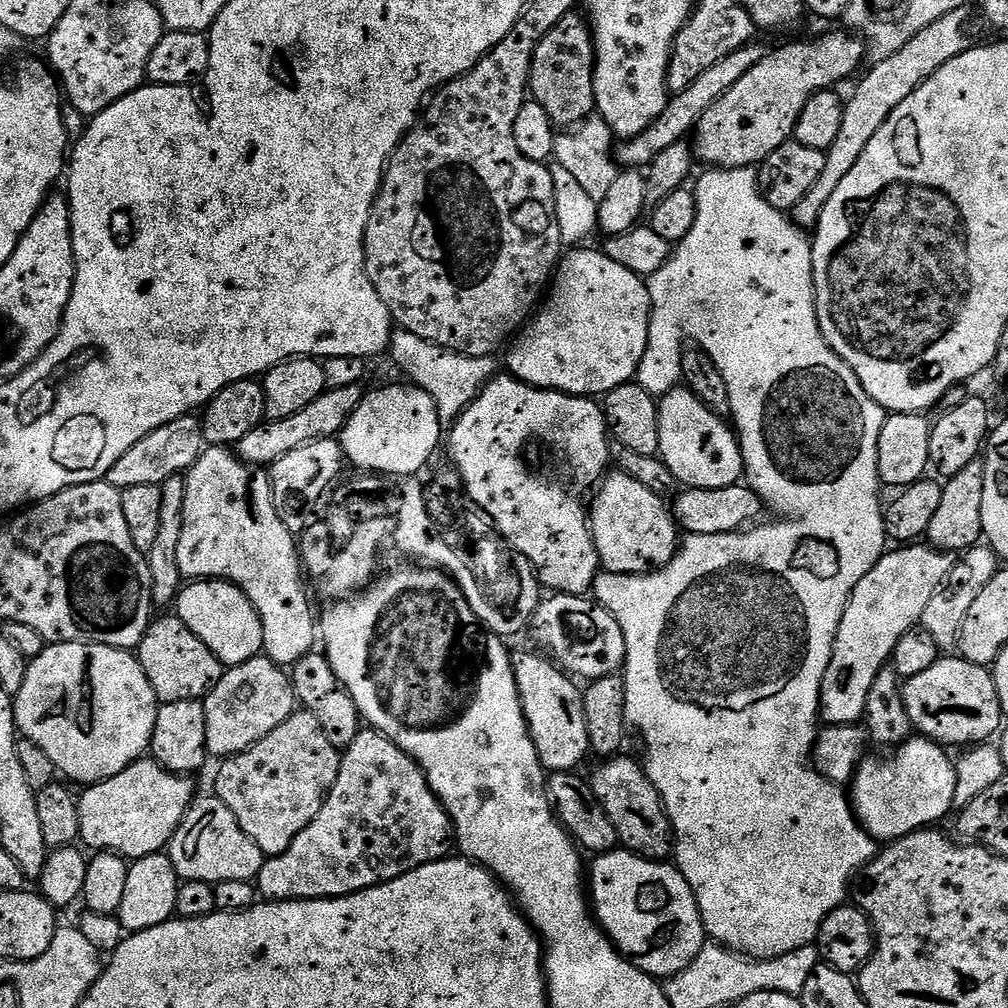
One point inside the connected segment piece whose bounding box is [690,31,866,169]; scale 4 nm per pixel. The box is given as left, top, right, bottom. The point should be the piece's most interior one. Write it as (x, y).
(759, 113)

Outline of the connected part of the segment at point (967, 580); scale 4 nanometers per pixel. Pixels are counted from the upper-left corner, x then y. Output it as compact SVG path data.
M977 546L969 548L967 552L963 553L953 563L952 569L946 574L946 578L942 578L938 590L934 590L934 595L930 597L926 610L922 610L922 618L919 622L919 627L924 628L926 634L930 634L930 638L934 638L934 642L938 642L941 650L952 650L959 645L962 622L966 622L966 610L970 610L970 605L978 598L978 594L982 594L982 586L986 586L986 582L990 582L990 578L994 578L997 571L998 557L996 553L987 546Z

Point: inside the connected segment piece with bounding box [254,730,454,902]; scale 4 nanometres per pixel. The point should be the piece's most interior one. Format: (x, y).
(381, 819)

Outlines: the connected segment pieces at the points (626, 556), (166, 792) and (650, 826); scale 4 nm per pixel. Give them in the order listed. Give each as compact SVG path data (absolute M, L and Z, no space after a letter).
M619 470L609 471L603 477L600 486L592 504L590 500L590 527L592 540L596 544L596 552L600 556L600 568L605 572L623 576L646 576L657 568L664 568L675 558L678 547L678 536L676 540L678 525L669 505L668 508L664 505L667 504L665 497L646 490L642 482L634 482L634 478L630 478L625 472Z
M141 758L122 774L87 785L78 796L80 840L96 852L115 852L129 862L164 852L192 805L194 793L188 780L187 775L167 772L151 758Z
M617 754L597 763L600 765L590 775L592 792L610 818L617 841L627 851L645 856L648 860L667 861L674 852L674 837L662 798L643 767L624 755Z

